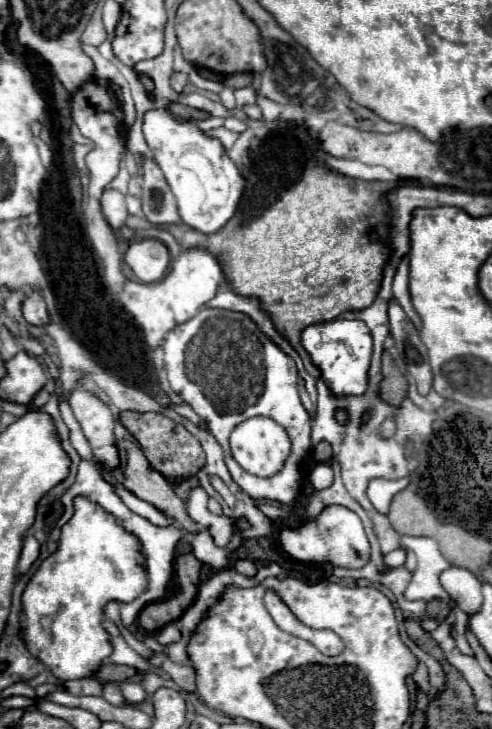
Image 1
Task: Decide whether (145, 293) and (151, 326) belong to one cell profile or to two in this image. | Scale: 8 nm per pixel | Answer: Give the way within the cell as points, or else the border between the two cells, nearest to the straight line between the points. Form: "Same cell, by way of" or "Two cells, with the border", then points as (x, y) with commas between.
Same cell, by way of (146, 310)

